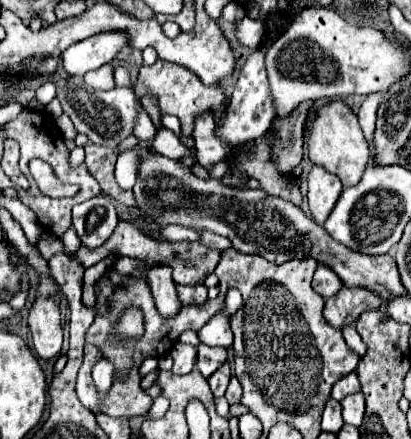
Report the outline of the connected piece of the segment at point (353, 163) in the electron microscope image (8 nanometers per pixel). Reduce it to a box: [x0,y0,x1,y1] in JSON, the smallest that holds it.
[306,102,370,188]

